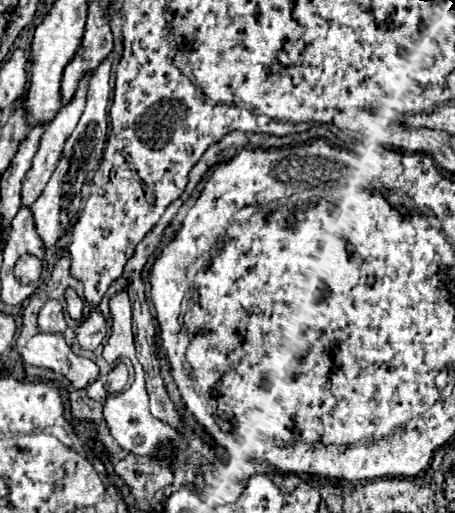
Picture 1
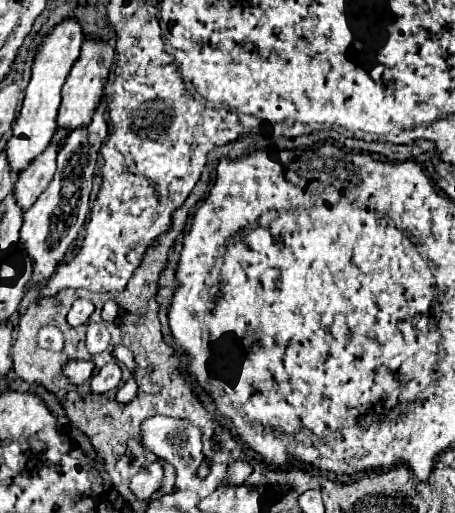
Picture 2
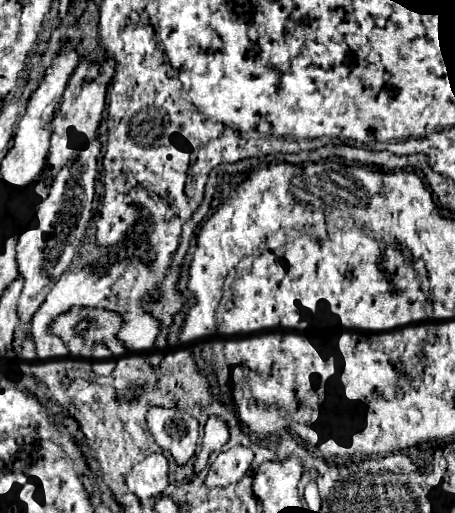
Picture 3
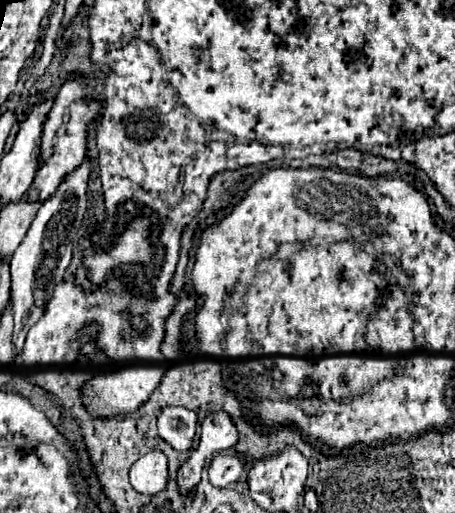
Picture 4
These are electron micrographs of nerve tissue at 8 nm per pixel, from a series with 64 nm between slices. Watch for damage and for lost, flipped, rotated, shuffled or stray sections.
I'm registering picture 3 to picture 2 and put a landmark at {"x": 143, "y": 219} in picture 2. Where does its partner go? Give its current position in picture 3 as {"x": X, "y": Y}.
{"x": 145, "y": 233}

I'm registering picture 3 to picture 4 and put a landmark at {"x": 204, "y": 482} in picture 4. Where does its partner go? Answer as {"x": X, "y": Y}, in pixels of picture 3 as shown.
{"x": 203, "y": 485}

